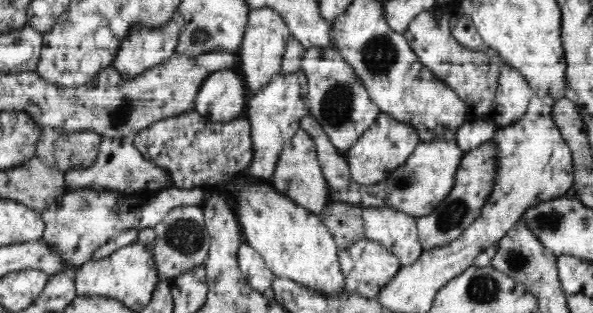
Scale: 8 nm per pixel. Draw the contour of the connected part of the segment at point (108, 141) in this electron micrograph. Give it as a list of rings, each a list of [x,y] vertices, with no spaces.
[[[103,136],[101,138],[100,154],[93,167],[84,170],[71,170],[65,173],[65,184],[67,188],[81,190],[110,190],[121,194],[142,194],[144,192],[158,192],[163,188],[169,188],[168,171],[149,164],[145,161],[137,147],[133,144],[133,136],[121,139]]]

